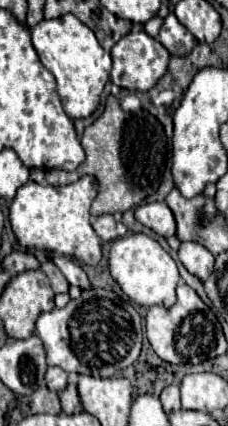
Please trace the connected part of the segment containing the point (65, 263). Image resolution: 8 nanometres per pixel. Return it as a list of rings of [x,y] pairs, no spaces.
[[[51,253],[51,259],[53,259],[53,263],[61,269],[61,273],[63,273],[65,279],[69,281],[69,285],[79,287],[81,291],[91,289],[91,283],[89,283],[89,279],[87,279],[85,271],[83,271],[73,259],[63,257],[63,255],[55,255],[55,253]]]

